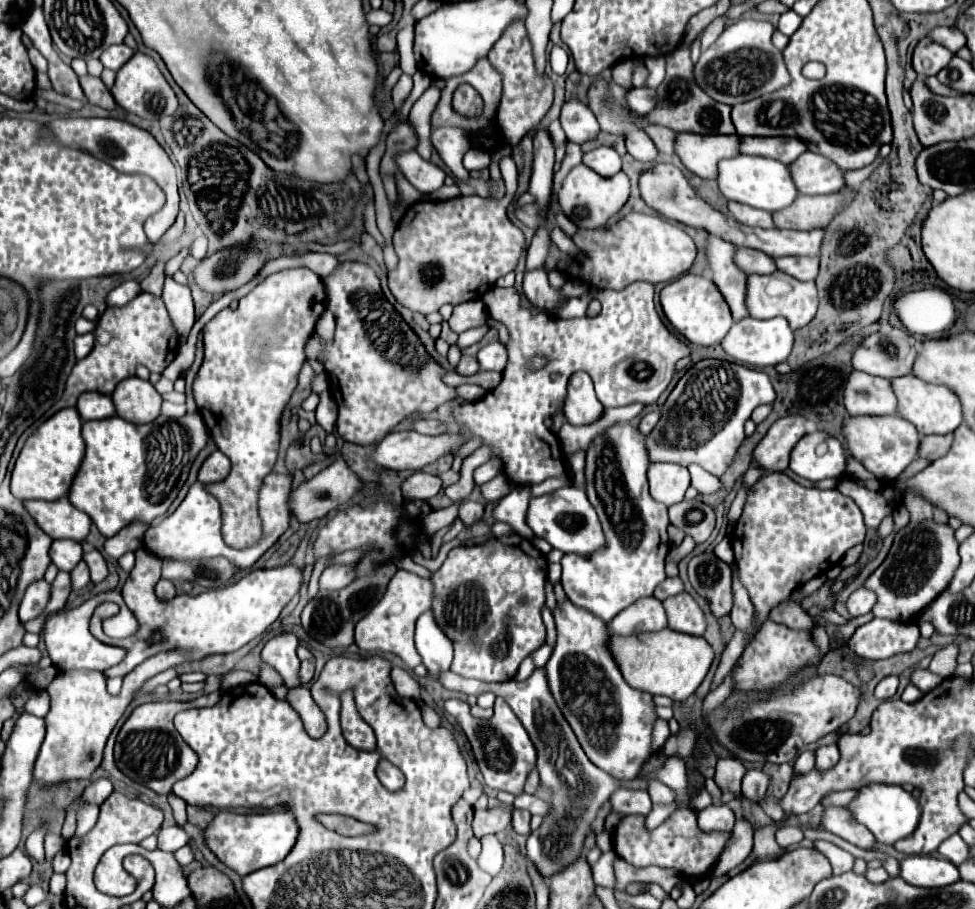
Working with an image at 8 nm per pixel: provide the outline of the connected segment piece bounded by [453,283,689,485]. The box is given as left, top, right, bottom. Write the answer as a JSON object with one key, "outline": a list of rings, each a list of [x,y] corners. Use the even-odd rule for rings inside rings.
{"outline":[[[631,283],[629,287],[621,291],[597,291],[595,297],[601,301],[603,309],[597,317],[581,317],[581,319],[555,319],[547,317],[545,313],[539,313],[531,307],[521,307],[519,293],[511,289],[493,287],[483,295],[483,303],[487,307],[487,313],[501,321],[509,329],[509,363],[505,367],[501,383],[491,391],[485,393],[477,403],[465,403],[455,407],[455,419],[461,423],[461,433],[465,441],[471,437],[481,437],[483,445],[493,447],[493,457],[503,463],[505,475],[519,485],[535,485],[545,481],[547,477],[559,477],[565,473],[563,463],[563,451],[559,445],[558,437],[551,432],[545,419],[551,417],[559,407],[563,407],[565,393],[567,393],[567,381],[575,371],[585,371],[593,379],[597,399],[603,403],[603,407],[621,407],[631,403],[643,403],[653,405],[659,395],[667,389],[667,385],[673,379],[675,365],[679,359],[689,355],[689,347],[679,341],[661,321],[661,317],[655,311],[653,303],[653,285],[651,283]],[[541,355],[547,359],[545,367],[541,371],[529,371],[527,363],[531,357]]]}

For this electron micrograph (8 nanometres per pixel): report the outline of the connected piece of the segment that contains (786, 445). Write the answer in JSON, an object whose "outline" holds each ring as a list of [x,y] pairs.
{"outline":[[[799,415],[777,419],[753,451],[753,461],[759,465],[759,469],[769,473],[785,471],[793,445],[805,435],[803,425],[805,419]]]}

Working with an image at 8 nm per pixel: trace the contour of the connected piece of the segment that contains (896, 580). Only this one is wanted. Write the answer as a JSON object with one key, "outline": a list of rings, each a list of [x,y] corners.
{"outline":[[[919,521],[917,525],[907,523],[899,529],[887,559],[865,581],[865,587],[877,593],[877,605],[873,607],[875,617],[903,623],[913,621],[923,607],[949,587],[949,581],[959,565],[957,547],[959,543],[955,539],[955,531],[947,523]]]}

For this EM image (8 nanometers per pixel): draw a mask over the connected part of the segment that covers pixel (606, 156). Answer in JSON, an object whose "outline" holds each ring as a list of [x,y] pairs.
{"outline":[[[597,147],[583,155],[583,163],[599,173],[601,177],[611,177],[621,171],[621,157],[613,147]]]}

